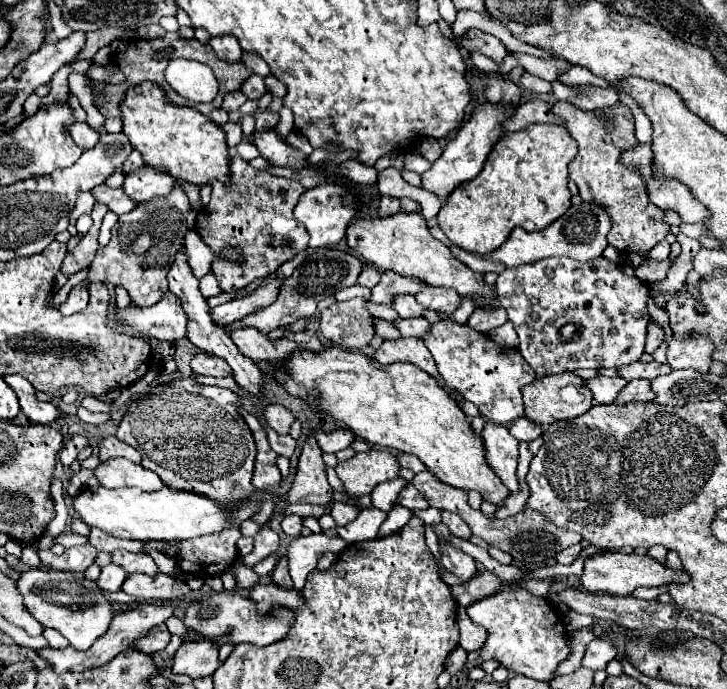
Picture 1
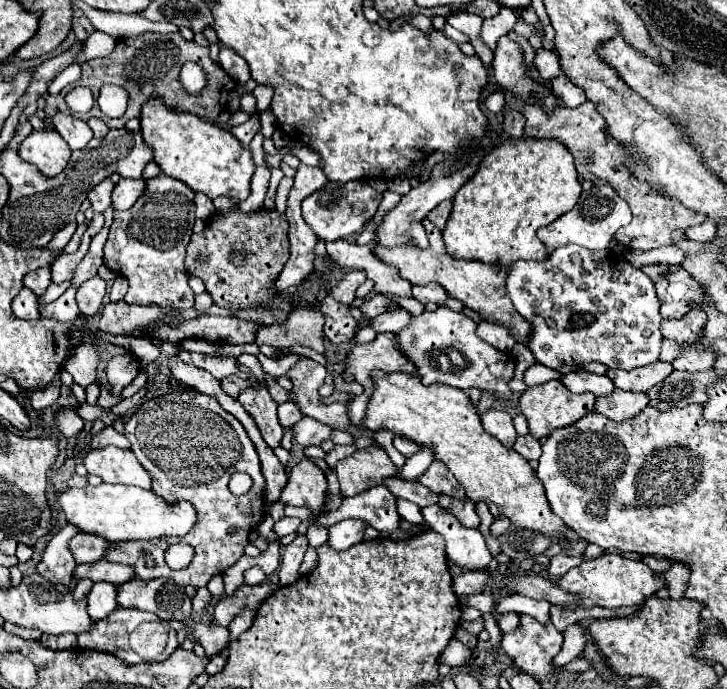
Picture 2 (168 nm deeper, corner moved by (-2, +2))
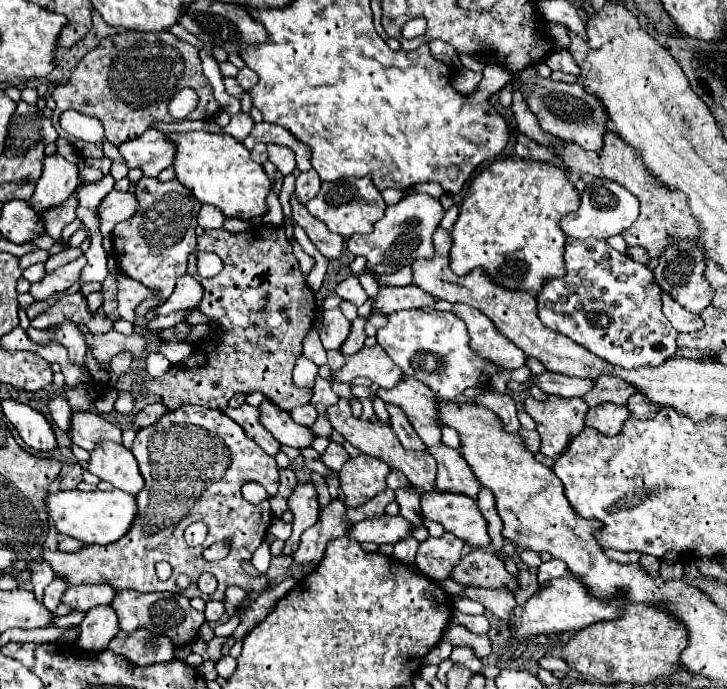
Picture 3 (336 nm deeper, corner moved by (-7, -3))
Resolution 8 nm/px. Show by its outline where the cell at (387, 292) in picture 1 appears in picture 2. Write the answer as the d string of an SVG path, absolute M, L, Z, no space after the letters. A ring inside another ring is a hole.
M373 295L373 299L365 301L365 303L359 307L359 309L361 309L361 313L363 313L363 319L359 321L357 329L367 327L367 325L369 325L369 321L371 321L371 319L375 319L377 315L381 315L389 303L391 303L391 301L389 301L387 297L381 297L381 295Z

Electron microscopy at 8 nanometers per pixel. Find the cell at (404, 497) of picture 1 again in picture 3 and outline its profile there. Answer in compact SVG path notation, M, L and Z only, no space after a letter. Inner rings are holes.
M392 470L392 472L388 474L386 482L388 482L388 488L390 488L390 490L410 488L410 482L408 482L408 478L404 478L404 474L402 474L402 472L398 472L398 470Z

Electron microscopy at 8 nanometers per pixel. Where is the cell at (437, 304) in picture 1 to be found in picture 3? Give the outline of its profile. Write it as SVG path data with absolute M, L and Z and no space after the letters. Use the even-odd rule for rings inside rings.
M408 284L402 288L380 288L374 308L378 308L382 314L392 314L396 310L404 308L424 308L424 306L434 306L436 300L420 290L416 284Z

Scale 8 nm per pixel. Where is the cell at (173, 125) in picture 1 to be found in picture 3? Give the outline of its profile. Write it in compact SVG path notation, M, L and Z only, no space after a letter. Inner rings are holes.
M176 132L168 134L168 140L176 146L172 164L176 180L186 186L202 204L214 204L228 218L250 220L254 216L266 214L264 200L270 192L270 178L262 166L250 158L250 152L242 142L228 134L210 132Z

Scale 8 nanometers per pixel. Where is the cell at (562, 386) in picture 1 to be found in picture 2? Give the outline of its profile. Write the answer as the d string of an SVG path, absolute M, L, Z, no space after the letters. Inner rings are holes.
M557 379L553 381L547 381L543 385L535 385L535 387L529 387L521 399L519 399L519 407L521 407L521 413L527 417L529 421L529 433L535 437L535 439L545 439L549 437L551 431L555 429L561 429L561 427L567 427L567 425L573 425L575 421L579 421L579 417L585 417L587 413L593 411L593 405L595 405L595 395L593 393L581 393L581 395L573 395L569 393L569 389L565 385L561 385Z

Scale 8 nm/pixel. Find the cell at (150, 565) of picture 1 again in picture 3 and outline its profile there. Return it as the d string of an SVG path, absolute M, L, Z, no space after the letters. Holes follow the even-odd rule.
M80 584L80 586L70 586L64 592L62 602L66 602L72 610L88 612L92 606L110 604L114 594L116 590L112 590L112 586L108 584Z

